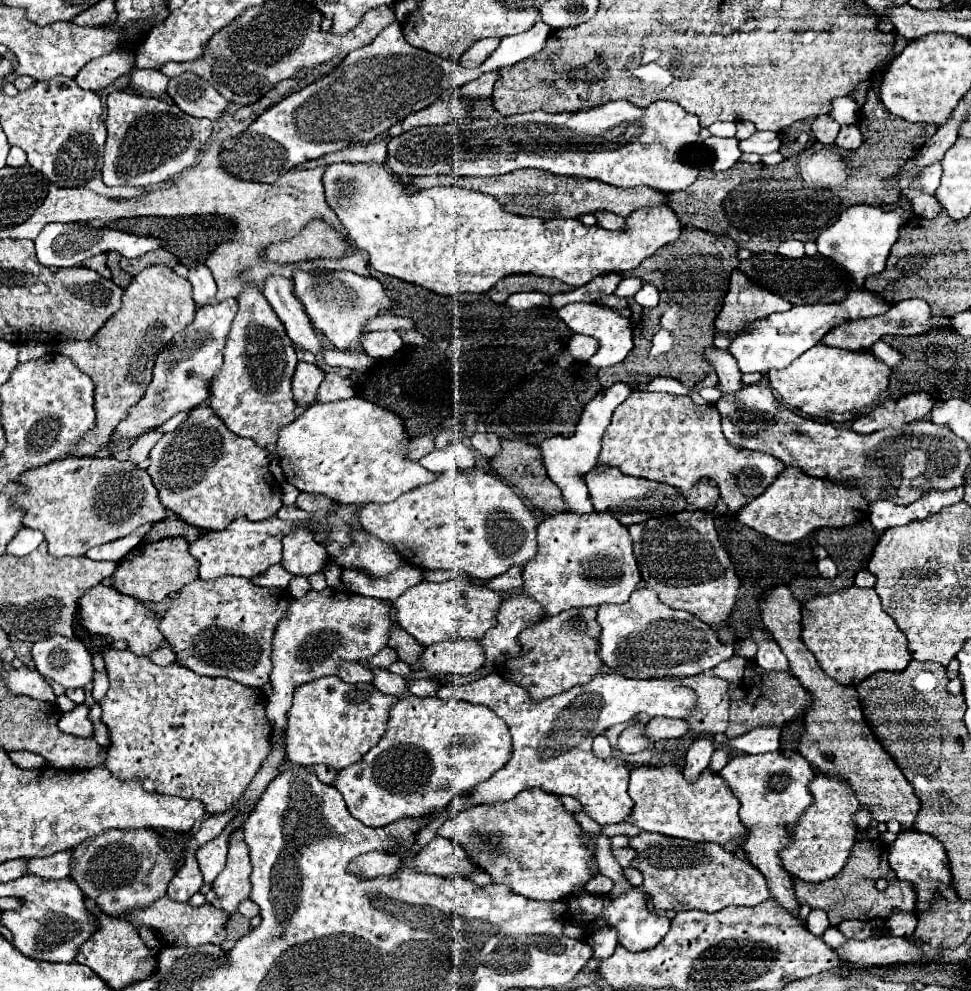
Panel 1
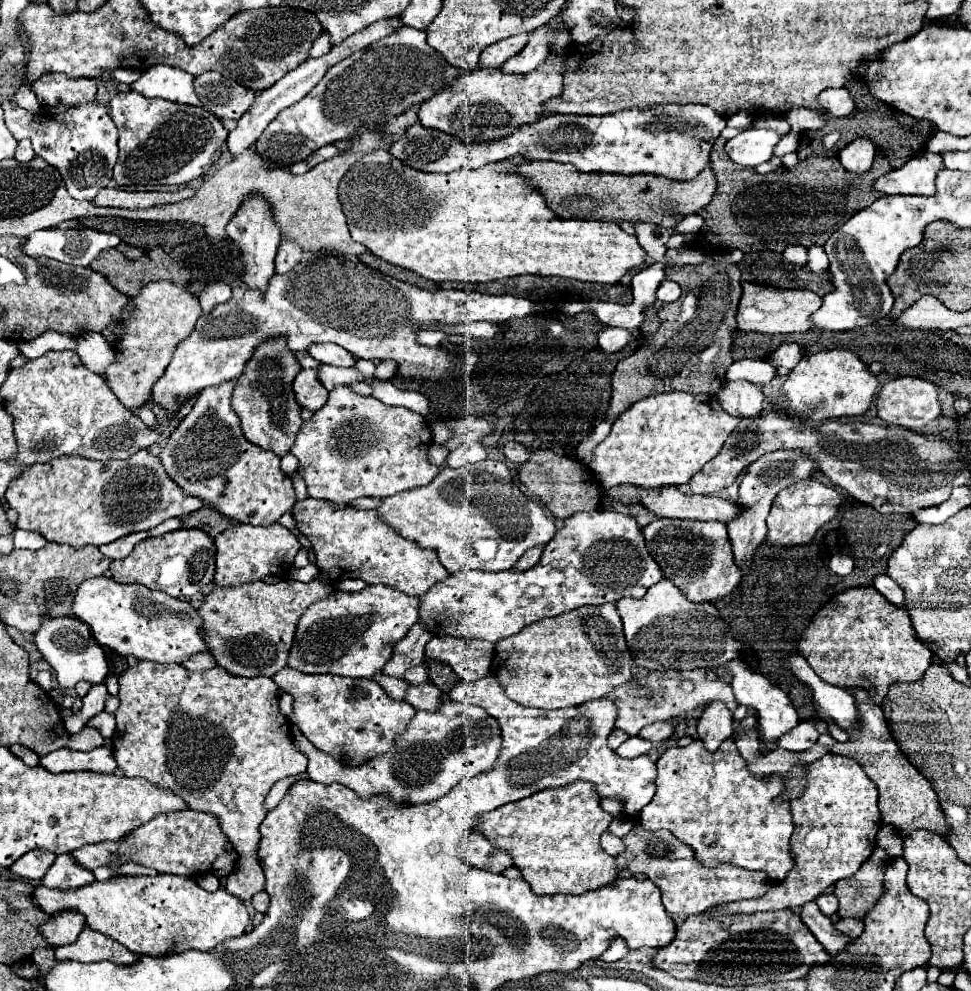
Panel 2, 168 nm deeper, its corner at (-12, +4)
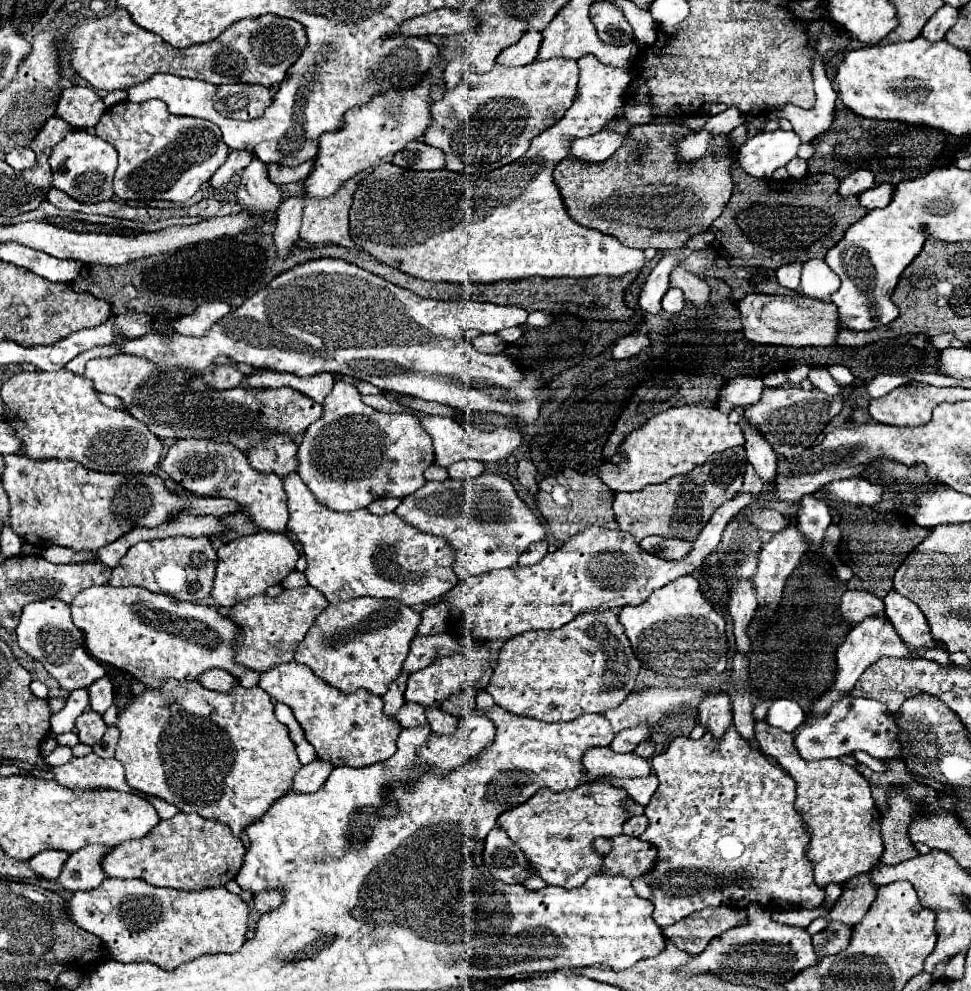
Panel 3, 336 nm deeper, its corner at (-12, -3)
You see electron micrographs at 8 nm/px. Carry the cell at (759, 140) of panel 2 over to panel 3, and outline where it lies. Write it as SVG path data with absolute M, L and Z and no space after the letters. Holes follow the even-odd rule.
M758 132L738 148L738 162L744 172L756 178L770 178L780 166L796 158L800 138L794 132Z

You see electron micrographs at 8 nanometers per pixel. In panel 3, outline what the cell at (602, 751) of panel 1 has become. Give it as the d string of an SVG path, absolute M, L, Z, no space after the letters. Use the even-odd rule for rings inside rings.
M644 726L638 728L626 728L622 732L618 732L610 744L610 748L614 752L632 752L642 740L646 740L650 736L650 730Z

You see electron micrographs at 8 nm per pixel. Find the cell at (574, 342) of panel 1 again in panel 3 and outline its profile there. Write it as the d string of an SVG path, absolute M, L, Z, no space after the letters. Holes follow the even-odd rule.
M628 334L628 336L622 336L614 342L612 346L612 356L616 360L622 360L622 358L630 358L634 354L638 354L640 350L644 350L646 346L650 344L648 336L644 334Z

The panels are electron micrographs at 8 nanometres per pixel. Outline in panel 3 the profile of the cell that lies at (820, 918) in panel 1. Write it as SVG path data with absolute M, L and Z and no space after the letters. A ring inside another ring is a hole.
M840 884L826 886L826 902L818 910L830 910L836 904L836 900L840 898L840 892L842 892L842 886Z

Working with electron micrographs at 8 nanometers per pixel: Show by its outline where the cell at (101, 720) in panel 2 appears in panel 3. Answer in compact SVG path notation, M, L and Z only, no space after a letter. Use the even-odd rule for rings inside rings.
M84 712L82 716L78 716L76 720L76 728L78 728L78 738L82 744L88 744L88 746L94 746L106 732L106 724L102 720L100 714L94 714L94 712Z

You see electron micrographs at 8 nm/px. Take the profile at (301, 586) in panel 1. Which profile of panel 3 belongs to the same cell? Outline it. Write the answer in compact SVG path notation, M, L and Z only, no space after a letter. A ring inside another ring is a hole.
M294 570L292 574L288 574L284 580L282 580L282 588L300 588L300 586L306 586L306 576L298 570Z

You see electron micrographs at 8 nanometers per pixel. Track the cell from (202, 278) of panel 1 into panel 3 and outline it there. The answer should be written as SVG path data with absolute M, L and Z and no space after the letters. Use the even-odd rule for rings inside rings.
M208 302L202 304L200 308L196 308L196 312L188 314L188 316L180 316L174 322L174 330L178 334L186 334L186 336L204 336L208 332L208 328L218 322L222 316L226 316L230 312L228 304L224 302Z

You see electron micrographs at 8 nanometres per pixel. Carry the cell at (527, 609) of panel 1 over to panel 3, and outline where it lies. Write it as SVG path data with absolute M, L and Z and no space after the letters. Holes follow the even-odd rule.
M546 540L536 542L536 544L530 544L528 550L520 556L518 564L520 564L520 566L534 566L534 564L538 564L546 554L548 554L548 542L546 542Z

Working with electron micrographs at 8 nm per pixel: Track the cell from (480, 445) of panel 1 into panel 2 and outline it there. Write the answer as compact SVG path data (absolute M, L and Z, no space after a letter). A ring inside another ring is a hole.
M514 441L504 447L504 455L506 455L506 459L512 461L516 467L520 467L520 465L524 465L524 463L528 461L528 451L526 451L526 447L520 445L520 443L514 443Z

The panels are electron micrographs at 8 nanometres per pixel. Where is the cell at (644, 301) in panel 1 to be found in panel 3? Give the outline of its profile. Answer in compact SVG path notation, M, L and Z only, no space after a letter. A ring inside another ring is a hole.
M670 288L662 298L662 310L668 314L678 314L678 312L682 312L684 306L686 306L686 300L684 300L684 294L680 292L680 288Z

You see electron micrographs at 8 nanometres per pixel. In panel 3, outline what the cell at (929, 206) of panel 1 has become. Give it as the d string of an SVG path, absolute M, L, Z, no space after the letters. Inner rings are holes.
M878 184L878 186L870 188L868 192L860 194L860 204L866 206L868 210L884 208L890 204L892 196L894 196L894 184Z

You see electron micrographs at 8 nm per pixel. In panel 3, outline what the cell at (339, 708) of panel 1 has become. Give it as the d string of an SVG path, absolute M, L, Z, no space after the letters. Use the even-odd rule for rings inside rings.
M300 662L280 664L264 672L258 686L276 702L292 708L308 742L314 746L316 756L332 766L370 766L388 760L396 752L396 740L404 728L384 714L382 698L364 688L344 694L316 678L310 668Z

